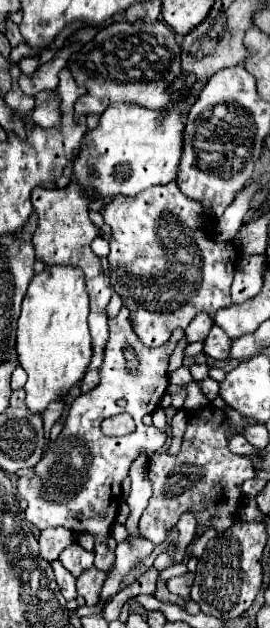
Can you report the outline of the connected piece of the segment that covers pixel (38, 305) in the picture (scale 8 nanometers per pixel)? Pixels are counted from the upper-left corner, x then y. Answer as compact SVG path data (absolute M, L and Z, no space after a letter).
M54 265L34 273L22 301L16 333L18 361L28 373L28 381L23 388L26 405L32 413L44 413L50 401L66 399L68 391L82 381L92 357L90 343L88 295L82 269Z

